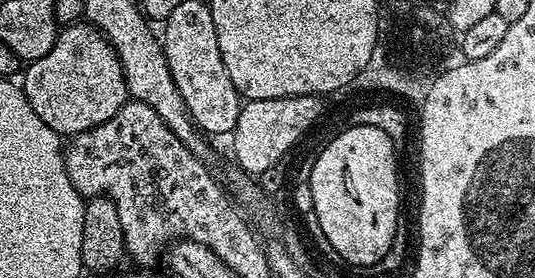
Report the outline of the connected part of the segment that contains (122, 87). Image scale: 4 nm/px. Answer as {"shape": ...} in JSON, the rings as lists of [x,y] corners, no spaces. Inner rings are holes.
{"shape":[[[90,23],[66,26],[49,55],[41,55],[41,59],[30,62],[26,69],[21,88],[29,107],[41,115],[41,123],[60,135],[84,133],[105,123],[129,100],[125,75],[115,48]]]}

